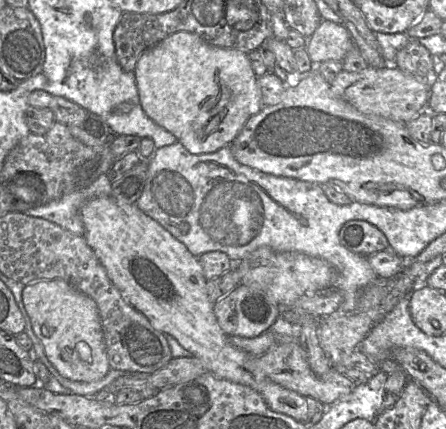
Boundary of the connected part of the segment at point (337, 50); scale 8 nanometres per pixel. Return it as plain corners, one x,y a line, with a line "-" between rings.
322,20
308,38
305,48
316,66
327,60
342,61
354,46
354,41
343,24

